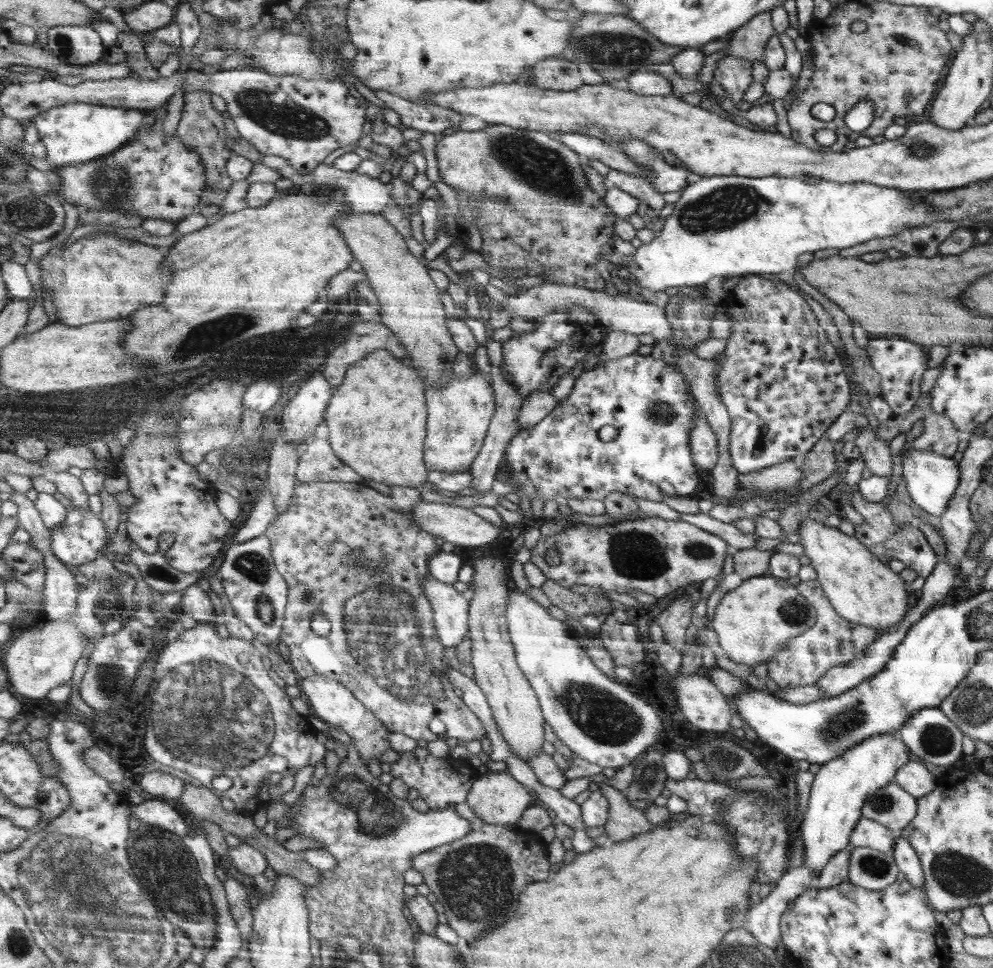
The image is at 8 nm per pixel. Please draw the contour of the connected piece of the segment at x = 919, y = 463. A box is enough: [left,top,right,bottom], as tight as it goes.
[902,449,960,518]

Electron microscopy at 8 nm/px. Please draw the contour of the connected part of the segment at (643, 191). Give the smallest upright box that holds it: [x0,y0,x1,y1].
[605,169,665,211]

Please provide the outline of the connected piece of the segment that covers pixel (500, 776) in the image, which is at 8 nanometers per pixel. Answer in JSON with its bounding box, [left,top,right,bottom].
[468,772,532,826]

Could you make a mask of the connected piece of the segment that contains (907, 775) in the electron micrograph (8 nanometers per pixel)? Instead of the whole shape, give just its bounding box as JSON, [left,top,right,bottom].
[893,761,939,800]

